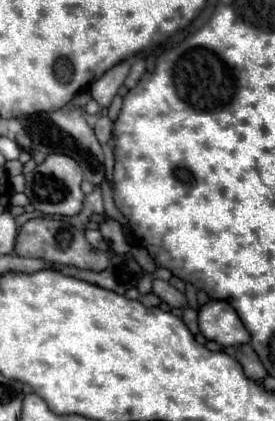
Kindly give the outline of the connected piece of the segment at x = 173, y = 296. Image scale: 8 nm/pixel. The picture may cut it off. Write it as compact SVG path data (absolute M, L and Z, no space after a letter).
M154 279L154 293L156 293L164 303L168 303L170 307L184 307L184 305L186 305L184 295L182 295L178 289L174 289L168 281Z

